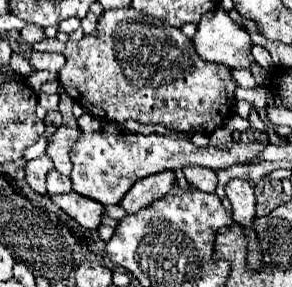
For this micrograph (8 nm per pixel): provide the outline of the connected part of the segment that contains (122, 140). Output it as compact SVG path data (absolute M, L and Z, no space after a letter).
M83 133L81 139L73 145L73 151L69 157L73 159L73 171L71 171L71 181L73 181L73 191L79 195L85 195L105 207L117 205L123 195L129 191L129 187L153 173L161 171L173 171L173 169L183 169L187 165L201 165L209 169L227 169L237 163L249 163L253 157L259 157L267 143L263 141L235 141L231 149L215 149L211 145L207 147L197 147L189 139L181 137L171 137L171 135L139 135L139 133Z

